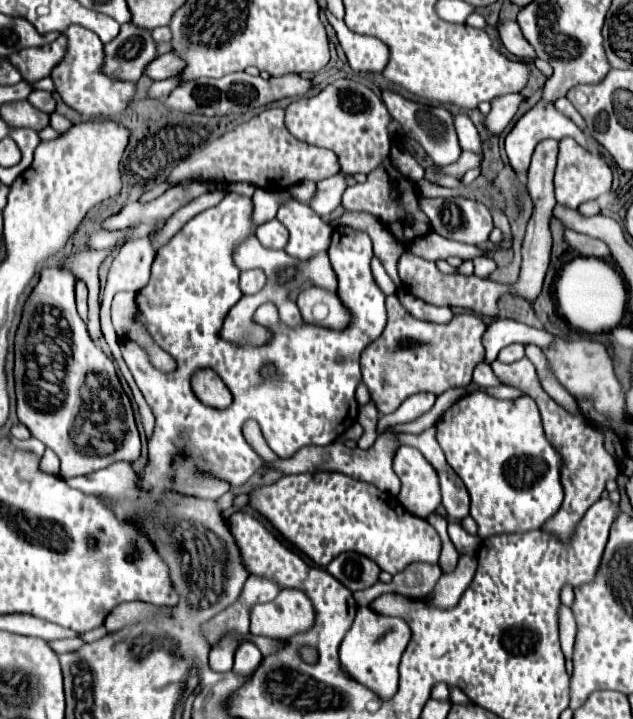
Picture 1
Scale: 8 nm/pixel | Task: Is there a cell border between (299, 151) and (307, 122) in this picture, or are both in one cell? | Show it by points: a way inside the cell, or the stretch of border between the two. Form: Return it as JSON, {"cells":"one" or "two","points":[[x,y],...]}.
{"cells":"two","points":[[285,110],[286,128],[288,128],[290,134],[293,134],[302,142],[332,150],[338,156],[341,171]]}

